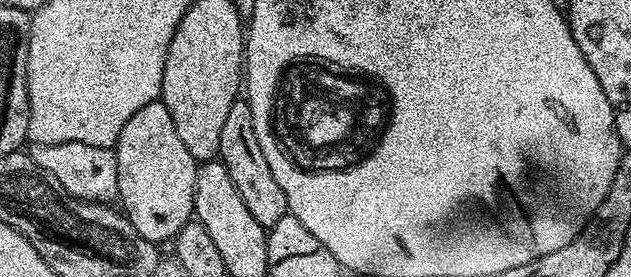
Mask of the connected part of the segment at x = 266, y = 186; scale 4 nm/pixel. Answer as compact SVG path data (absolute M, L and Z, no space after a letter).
M244 100L232 104L228 117L224 120L224 128L220 131L220 148L218 158L228 168L228 176L232 176L232 184L236 184L236 192L244 199L244 205L256 224L269 228L280 220L280 216L288 213L288 200L280 184L276 184L276 176L272 176L272 168L268 168L268 160L264 160L264 151L260 148L260 140L256 140L256 127L252 125L252 108Z

